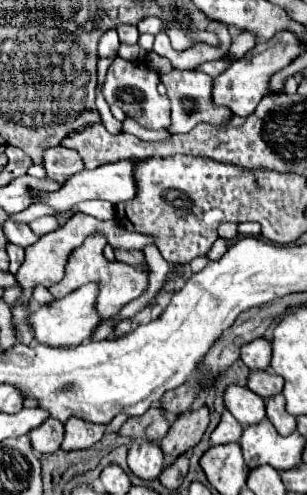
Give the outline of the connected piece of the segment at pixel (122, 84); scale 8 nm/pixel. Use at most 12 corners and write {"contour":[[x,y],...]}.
{"contour":[[116,56],[102,90],[144,128],[170,126],[170,100],[144,62]]}

